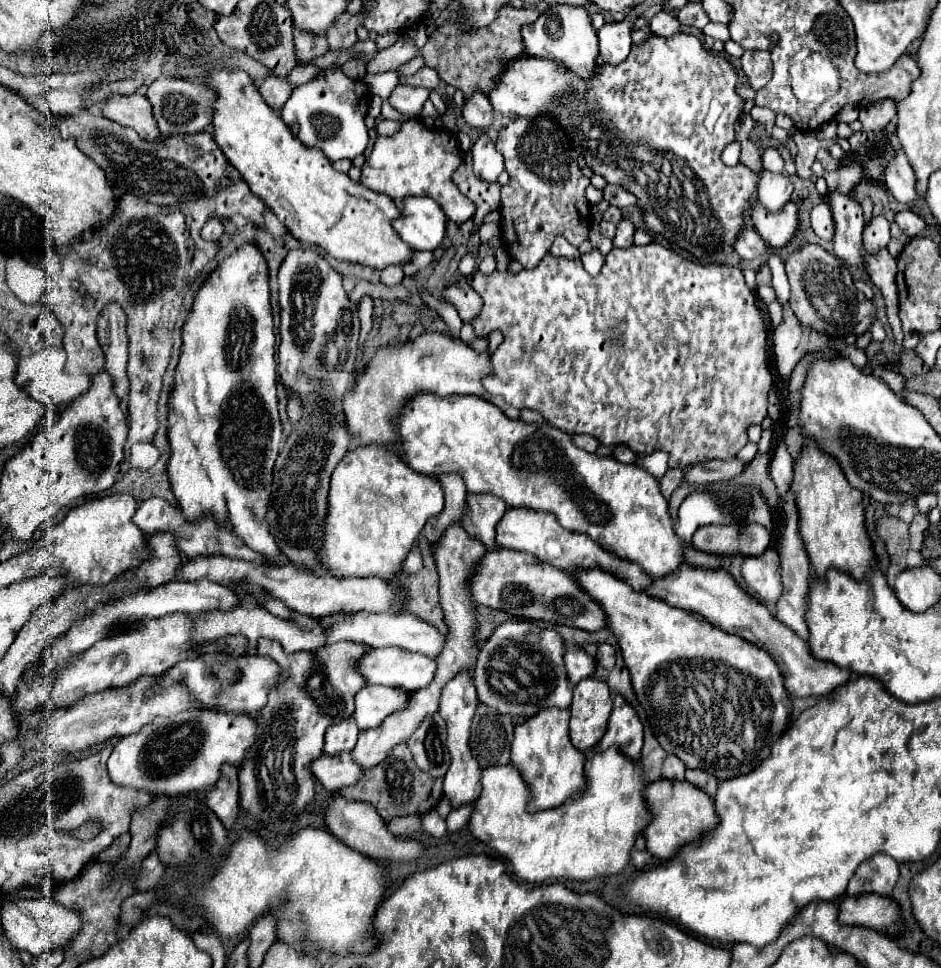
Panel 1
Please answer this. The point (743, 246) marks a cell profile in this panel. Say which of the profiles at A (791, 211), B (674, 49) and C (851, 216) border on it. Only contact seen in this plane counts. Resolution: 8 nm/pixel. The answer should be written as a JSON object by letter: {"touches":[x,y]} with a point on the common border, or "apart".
{"A":{"touches":[762,238]},"B":{"touches":[739,234]},"C":"apart"}

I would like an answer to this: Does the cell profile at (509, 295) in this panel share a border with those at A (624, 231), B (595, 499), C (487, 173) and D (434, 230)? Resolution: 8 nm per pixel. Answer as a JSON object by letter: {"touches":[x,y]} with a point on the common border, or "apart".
{"A":{"touches":[623,248]},"B":{"touches":[558,428]},"C":"apart","D":"apart"}

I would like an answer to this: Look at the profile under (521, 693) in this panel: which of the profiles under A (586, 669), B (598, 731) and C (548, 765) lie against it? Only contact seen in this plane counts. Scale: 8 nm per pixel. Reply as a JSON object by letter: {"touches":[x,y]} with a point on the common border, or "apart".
{"A":{"touches":[564,667]},"B":{"touches":[571,697]},"C":{"touches":[545,708]}}

